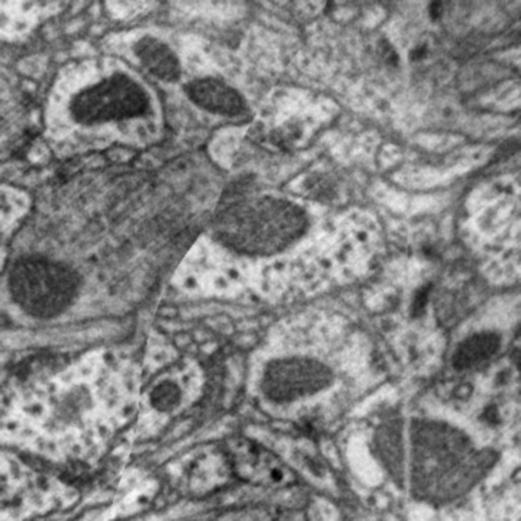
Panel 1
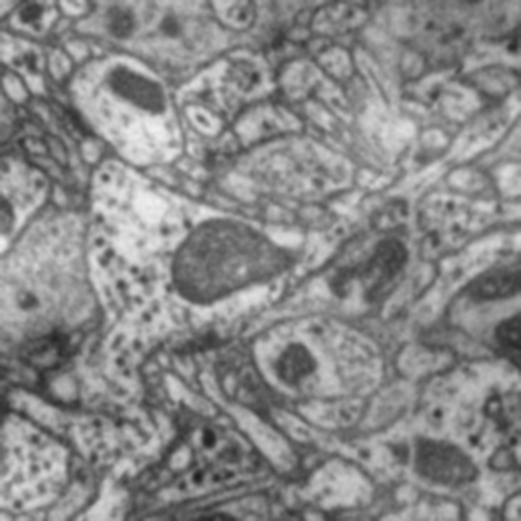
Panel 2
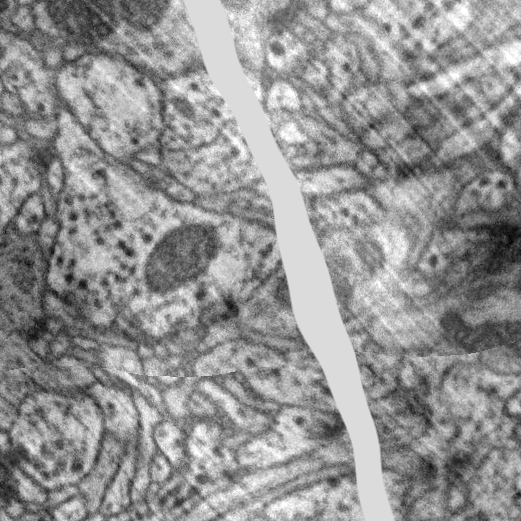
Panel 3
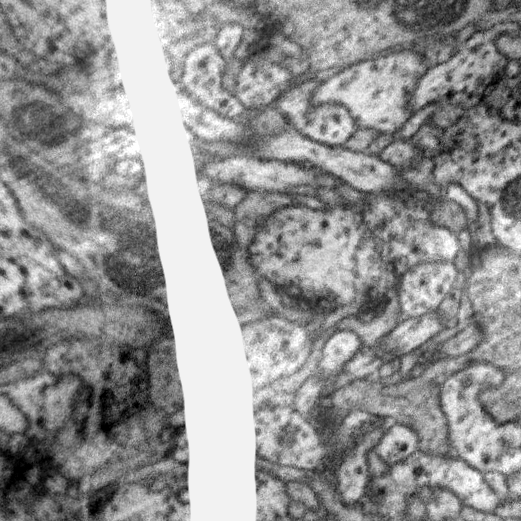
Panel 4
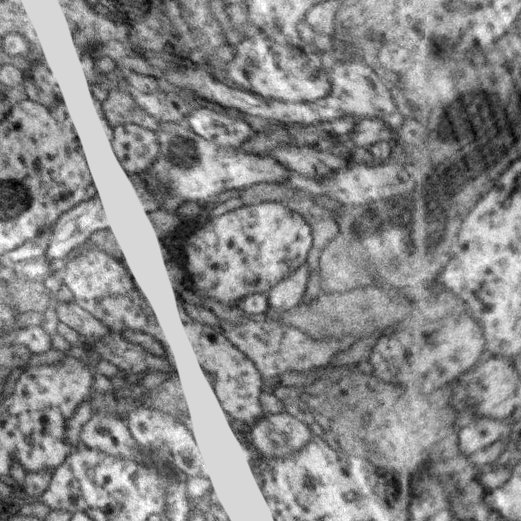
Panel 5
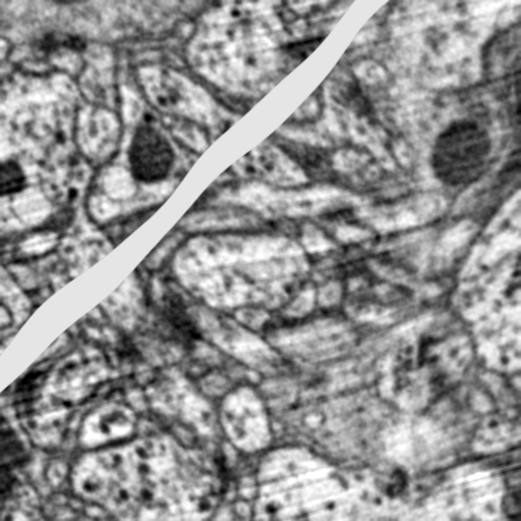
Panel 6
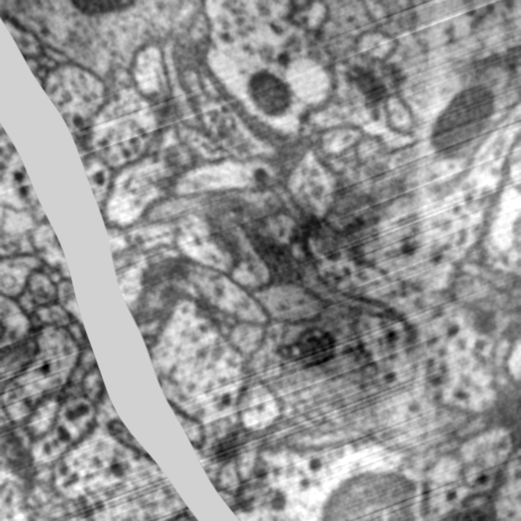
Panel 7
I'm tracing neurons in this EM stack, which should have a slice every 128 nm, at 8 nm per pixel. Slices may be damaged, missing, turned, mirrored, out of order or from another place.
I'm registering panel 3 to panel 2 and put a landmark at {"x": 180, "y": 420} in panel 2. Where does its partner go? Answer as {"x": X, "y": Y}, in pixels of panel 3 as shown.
{"x": 166, "y": 440}

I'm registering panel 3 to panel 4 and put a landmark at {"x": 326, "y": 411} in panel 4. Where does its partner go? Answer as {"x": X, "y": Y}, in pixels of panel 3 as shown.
{"x": 215, "y": 423}

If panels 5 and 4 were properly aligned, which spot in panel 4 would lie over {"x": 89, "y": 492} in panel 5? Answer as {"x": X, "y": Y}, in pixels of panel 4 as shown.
{"x": 441, "y": 482}

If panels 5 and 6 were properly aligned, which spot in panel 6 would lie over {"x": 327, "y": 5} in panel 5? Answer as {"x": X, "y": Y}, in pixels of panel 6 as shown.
{"x": 309, "y": 1}

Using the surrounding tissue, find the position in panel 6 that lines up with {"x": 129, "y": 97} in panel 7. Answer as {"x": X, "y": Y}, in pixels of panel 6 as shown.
{"x": 97, "y": 92}

